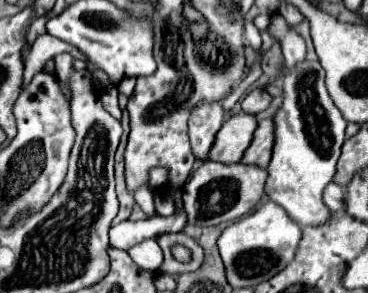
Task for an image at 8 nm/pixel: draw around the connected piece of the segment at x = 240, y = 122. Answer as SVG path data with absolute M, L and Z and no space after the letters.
M240 113L224 121L220 131L216 133L214 145L208 153L210 161L220 163L238 163L244 155L244 149L252 141L252 133L256 129L256 117L248 113Z

